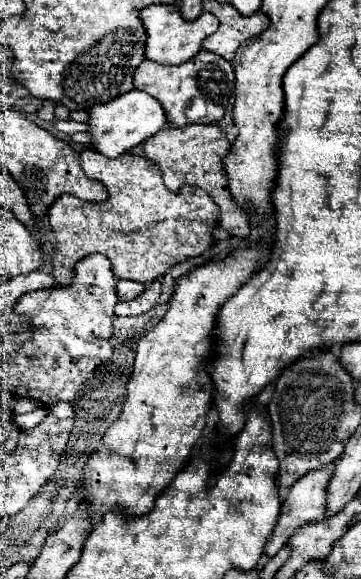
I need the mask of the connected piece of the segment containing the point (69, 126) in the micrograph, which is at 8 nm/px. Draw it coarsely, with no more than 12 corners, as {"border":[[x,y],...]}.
{"border":[[54,120],[56,128],[68,136],[90,132],[86,122]]}

